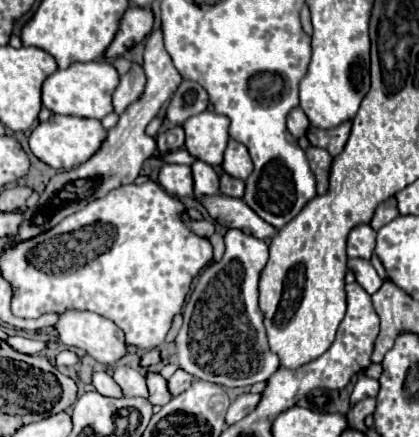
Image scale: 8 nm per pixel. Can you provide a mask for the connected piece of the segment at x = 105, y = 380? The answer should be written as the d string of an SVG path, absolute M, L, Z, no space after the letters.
M106 371L94 373L92 383L94 383L96 391L98 391L100 395L104 395L104 397L114 397L114 399L122 399L122 397L124 397L122 389L116 385L116 381L114 381Z

